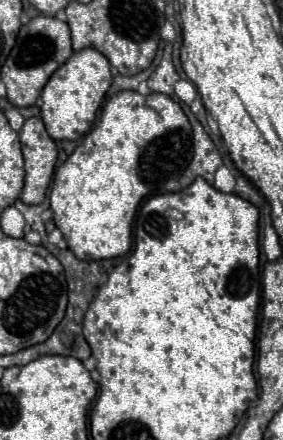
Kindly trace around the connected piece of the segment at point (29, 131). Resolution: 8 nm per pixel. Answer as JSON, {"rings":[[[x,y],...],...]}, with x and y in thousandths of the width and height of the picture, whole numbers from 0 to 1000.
{"rings":[[[99,268],[67,300],[67,314],[92,368],[92,409],[71,455],[85,464],[148,464],[205,364],[198,323],[170,309],[141,268]]]}

